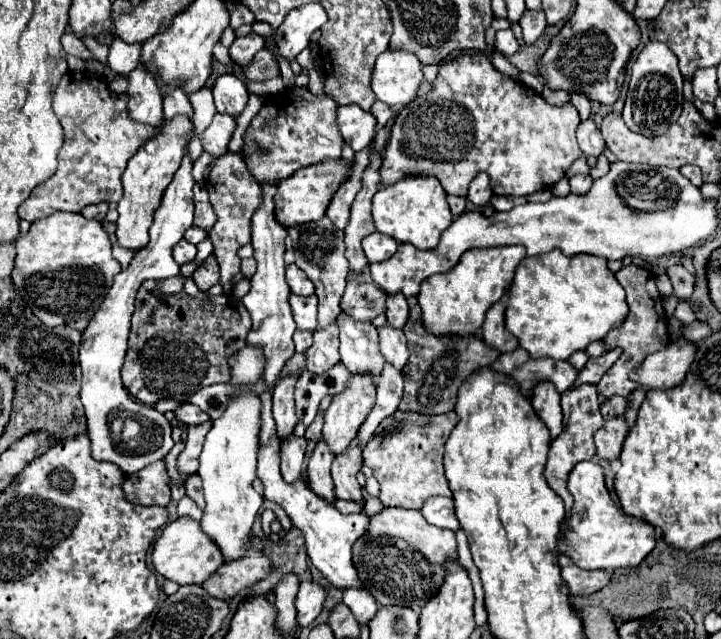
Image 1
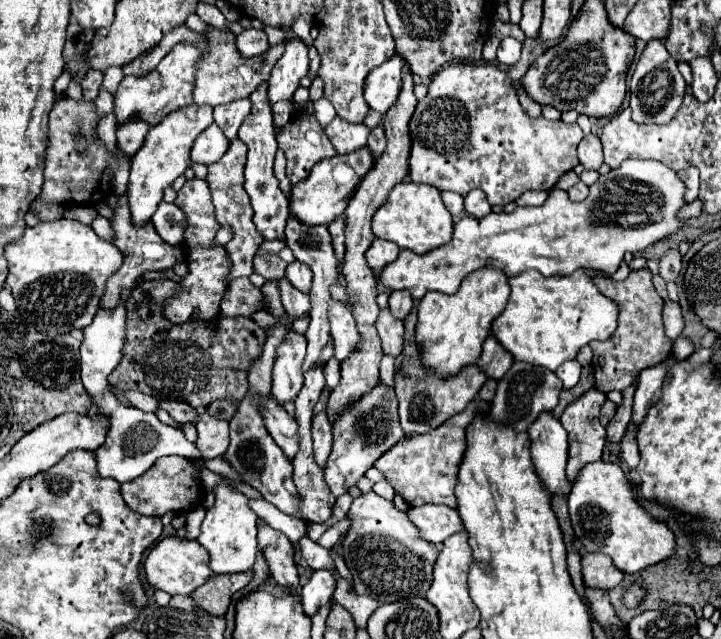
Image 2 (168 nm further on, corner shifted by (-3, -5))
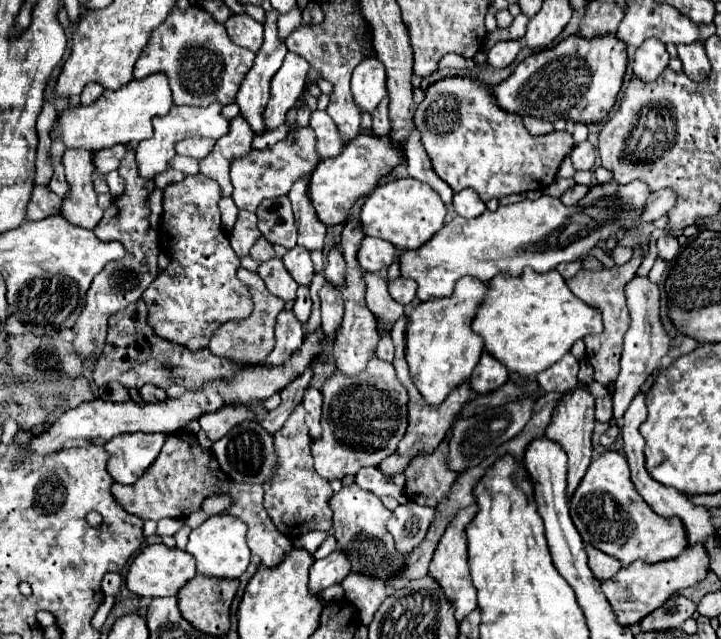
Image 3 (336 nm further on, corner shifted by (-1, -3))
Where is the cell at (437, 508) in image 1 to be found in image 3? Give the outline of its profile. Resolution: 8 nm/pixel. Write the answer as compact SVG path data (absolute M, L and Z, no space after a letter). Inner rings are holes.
M413 503L399 505L393 511L393 517L387 521L387 529L395 539L397 549L411 553L423 539L437 515L433 507L421 507Z

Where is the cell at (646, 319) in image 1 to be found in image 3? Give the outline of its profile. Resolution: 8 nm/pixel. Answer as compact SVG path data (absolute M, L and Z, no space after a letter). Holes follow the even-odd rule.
M641 247L633 249L633 259L621 267L613 267L613 269L603 269L603 271L577 271L577 275L573 279L567 281L569 289L573 289L573 293L577 297L581 297L585 303L597 305L603 313L603 325L605 331L601 335L589 335L585 337L585 345L587 345L587 359L595 369L595 381L611 387L619 375L619 359L621 359L621 351L623 351L623 337L629 329L629 309L625 303L625 285L635 277L641 261L643 261L643 251Z

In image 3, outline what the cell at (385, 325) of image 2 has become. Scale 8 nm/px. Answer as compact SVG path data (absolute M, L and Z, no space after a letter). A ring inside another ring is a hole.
M365 273L367 281L367 307L375 315L381 329L391 329L403 315L403 305L397 305L387 293L387 281L379 275Z

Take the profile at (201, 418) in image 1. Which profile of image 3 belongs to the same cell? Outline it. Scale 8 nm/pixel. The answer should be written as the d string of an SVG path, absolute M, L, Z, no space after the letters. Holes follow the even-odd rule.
M145 385L145 387L141 387L141 397L143 397L143 401L165 401L167 399L167 393L163 391L163 389L157 389L155 385Z

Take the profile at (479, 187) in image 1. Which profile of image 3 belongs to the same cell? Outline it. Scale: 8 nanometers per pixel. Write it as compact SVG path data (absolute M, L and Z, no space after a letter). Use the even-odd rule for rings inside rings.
M463 189L459 193L455 193L453 197L453 207L455 211L465 217L465 219L473 219L473 217L479 217L487 207L485 203L479 199L477 191L473 189Z

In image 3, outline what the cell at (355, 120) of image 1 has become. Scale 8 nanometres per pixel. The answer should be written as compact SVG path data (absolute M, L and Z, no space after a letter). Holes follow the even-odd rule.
M313 111L311 115L311 123L317 135L317 151L321 151L321 159L327 157L337 157L343 149L343 137L341 131L337 129L337 125L333 123L333 119L329 117L327 111Z

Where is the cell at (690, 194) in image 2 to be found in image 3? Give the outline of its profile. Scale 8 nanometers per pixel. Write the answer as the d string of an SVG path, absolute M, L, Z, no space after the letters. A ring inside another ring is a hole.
M659 189L659 191L651 193L651 197L645 205L645 213L641 215L641 223L659 219L675 205L675 201L677 201L677 193L673 189Z

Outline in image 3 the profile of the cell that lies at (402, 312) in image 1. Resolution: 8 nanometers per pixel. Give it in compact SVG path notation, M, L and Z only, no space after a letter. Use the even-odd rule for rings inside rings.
M397 277L393 283L389 283L389 293L391 297L401 303L401 305L409 305L415 297L415 289L417 289L417 283L415 281L409 281L405 277Z

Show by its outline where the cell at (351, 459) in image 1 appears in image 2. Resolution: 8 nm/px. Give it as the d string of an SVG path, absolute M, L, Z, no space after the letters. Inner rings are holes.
M379 381L367 395L361 395L351 407L345 407L345 411L339 413L339 419L333 423L333 449L325 467L325 481L331 493L335 497L347 493L349 487L353 487L365 475L365 471L373 467L375 459L395 447L395 443L401 439L403 431L397 415L397 395L393 389L387 391L387 387L383 387Z

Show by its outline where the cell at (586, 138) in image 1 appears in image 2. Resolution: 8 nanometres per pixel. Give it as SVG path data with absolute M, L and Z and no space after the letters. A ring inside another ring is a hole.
M587 135L579 147L577 147L577 153L579 153L579 163L585 167L585 169L599 169L603 165L603 149L601 149L601 141L599 137L595 135Z

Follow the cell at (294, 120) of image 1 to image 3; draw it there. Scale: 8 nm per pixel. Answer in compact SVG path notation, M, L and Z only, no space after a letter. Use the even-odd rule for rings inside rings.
M299 127L271 149L251 151L249 157L233 163L231 169L231 183L235 187L233 201L239 209L255 211L263 199L287 195L291 185L297 179L309 175L317 163L319 163L319 153L317 153L315 131L311 127Z

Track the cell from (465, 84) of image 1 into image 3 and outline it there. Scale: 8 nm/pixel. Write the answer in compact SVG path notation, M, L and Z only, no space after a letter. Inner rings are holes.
M447 77L441 81L435 81L425 91L425 99L417 105L413 113L415 127L421 133L421 143L431 159L433 171L457 193L461 189L475 189L483 201L489 201L491 197L501 199L505 195L513 193L527 193L531 189L545 189L549 187L559 171L561 161L571 153L573 149L573 135L567 131L551 131L547 135L531 135L523 123L521 117L515 113L505 113L497 105L497 99L493 97L493 91L487 83L475 81L469 77Z

